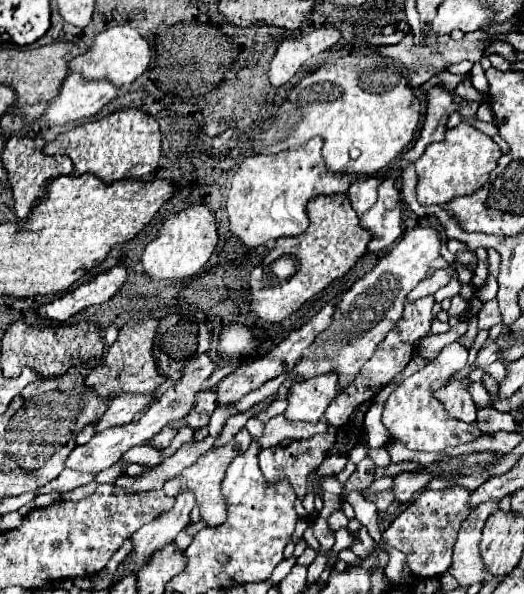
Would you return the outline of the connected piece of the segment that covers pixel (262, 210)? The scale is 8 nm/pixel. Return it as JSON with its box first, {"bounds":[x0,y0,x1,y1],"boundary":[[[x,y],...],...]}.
{"bounds":[226,137,350,247],"boundary":[[[314,137],[302,147],[286,149],[278,155],[246,157],[234,175],[226,203],[232,235],[236,235],[246,247],[260,247],[270,239],[300,235],[308,229],[306,203],[312,197],[346,193],[350,185],[342,179],[344,173],[330,173],[324,167],[320,149],[322,139]]]}

